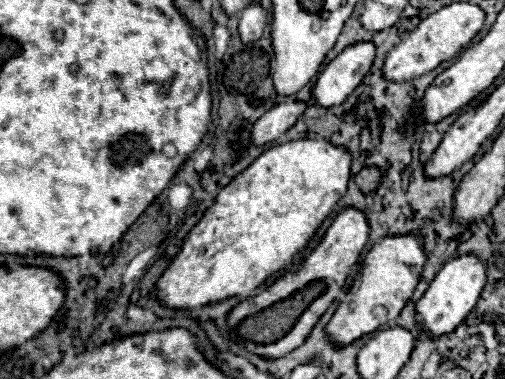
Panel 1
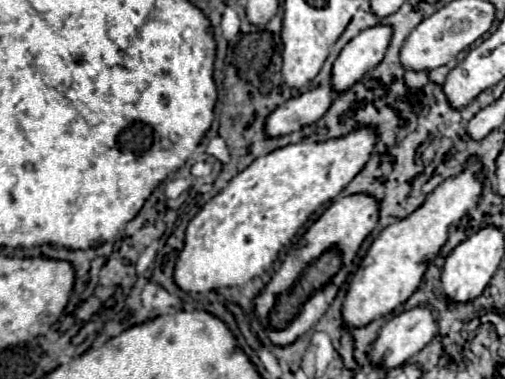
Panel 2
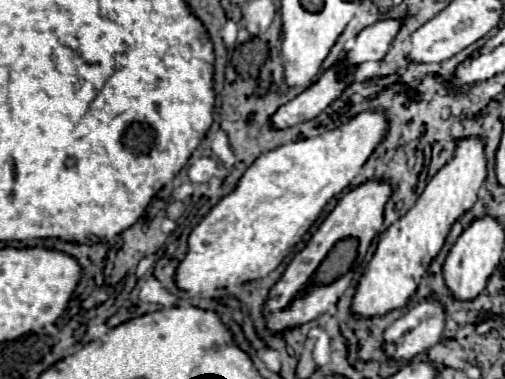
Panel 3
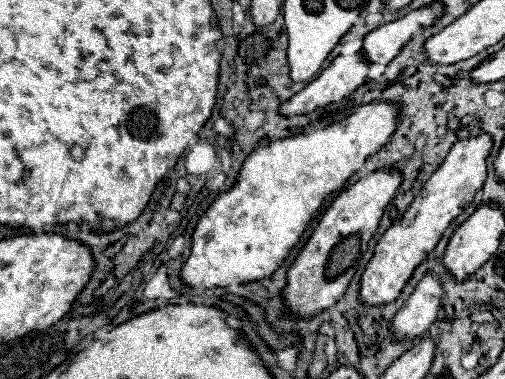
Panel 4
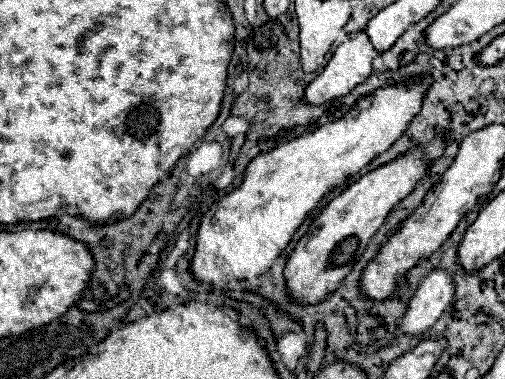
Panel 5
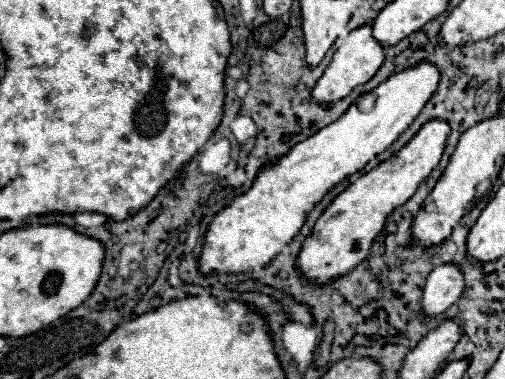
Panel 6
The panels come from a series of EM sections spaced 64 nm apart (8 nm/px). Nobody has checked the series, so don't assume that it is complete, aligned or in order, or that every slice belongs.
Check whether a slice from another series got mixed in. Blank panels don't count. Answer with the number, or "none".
none

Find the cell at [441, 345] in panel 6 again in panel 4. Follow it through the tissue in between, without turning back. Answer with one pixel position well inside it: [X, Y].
[407, 372]

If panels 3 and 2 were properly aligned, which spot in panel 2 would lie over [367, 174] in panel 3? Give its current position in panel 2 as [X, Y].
[365, 179]

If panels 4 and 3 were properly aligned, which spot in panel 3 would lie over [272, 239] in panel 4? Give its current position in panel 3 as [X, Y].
[275, 235]

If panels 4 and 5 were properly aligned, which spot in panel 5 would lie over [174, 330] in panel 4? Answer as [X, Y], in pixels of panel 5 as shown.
[184, 337]

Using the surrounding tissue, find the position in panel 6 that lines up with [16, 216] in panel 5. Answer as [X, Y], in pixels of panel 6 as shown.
[23, 218]

